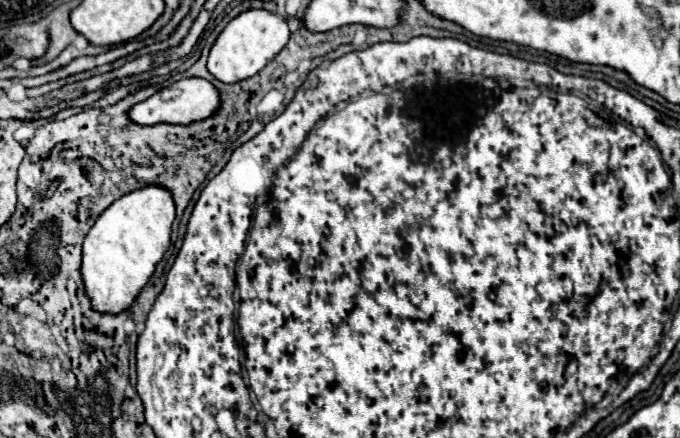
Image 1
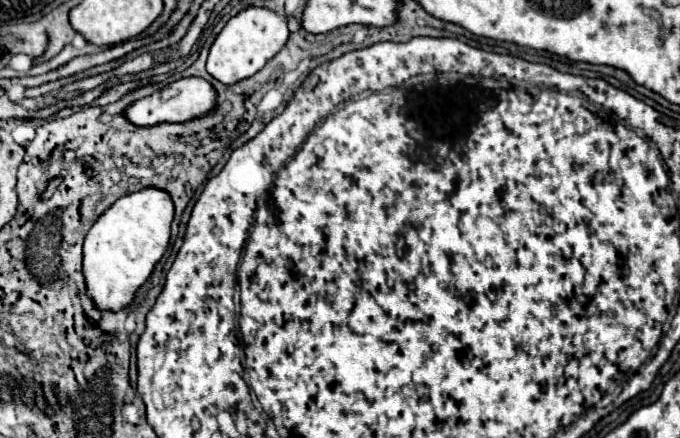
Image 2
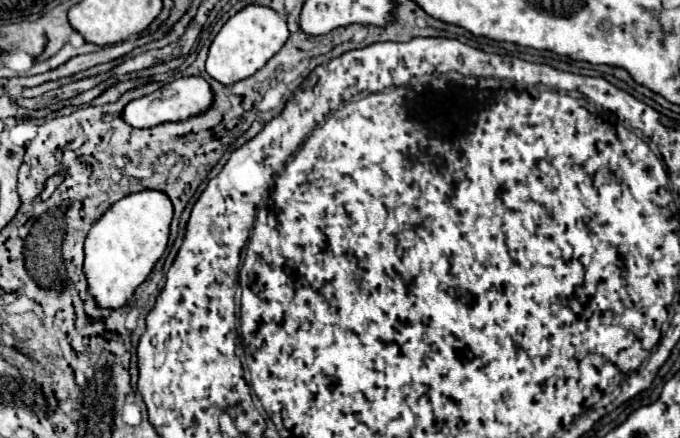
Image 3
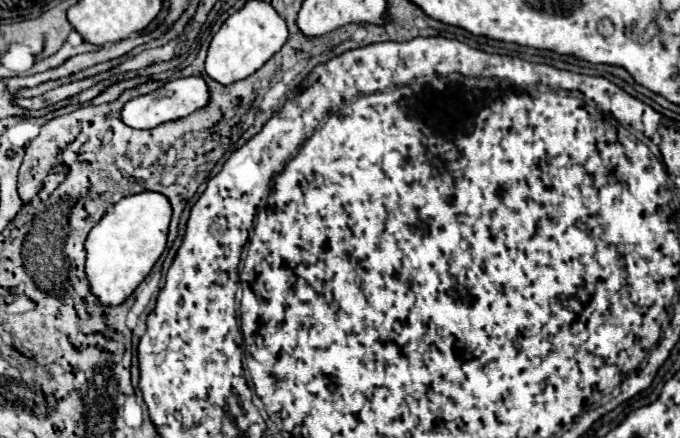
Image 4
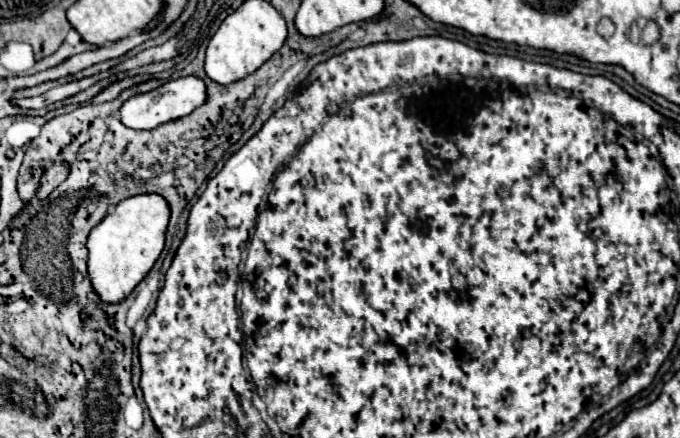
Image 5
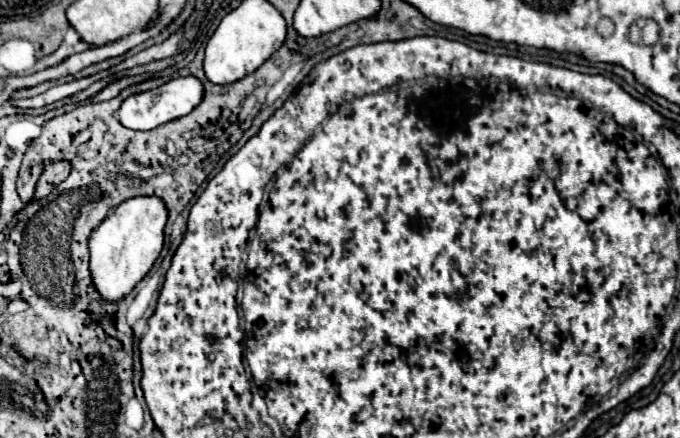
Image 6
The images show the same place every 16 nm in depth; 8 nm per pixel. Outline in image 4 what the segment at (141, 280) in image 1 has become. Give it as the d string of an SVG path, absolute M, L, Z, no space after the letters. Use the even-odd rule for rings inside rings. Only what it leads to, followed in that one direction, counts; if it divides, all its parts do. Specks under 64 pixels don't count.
M142 192L122 198L110 212L90 230L86 240L86 274L92 292L106 306L122 304L134 288L148 276L156 260L166 248L170 224L170 202L158 192Z

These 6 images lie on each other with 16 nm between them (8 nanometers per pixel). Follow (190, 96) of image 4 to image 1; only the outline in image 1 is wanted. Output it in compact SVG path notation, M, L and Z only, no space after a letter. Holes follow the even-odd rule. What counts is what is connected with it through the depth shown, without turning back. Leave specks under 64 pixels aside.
M182 78L178 82L172 82L170 86L158 90L146 100L136 102L128 110L128 118L138 126L154 126L154 124L188 124L194 120L202 120L218 110L218 90L204 78Z

